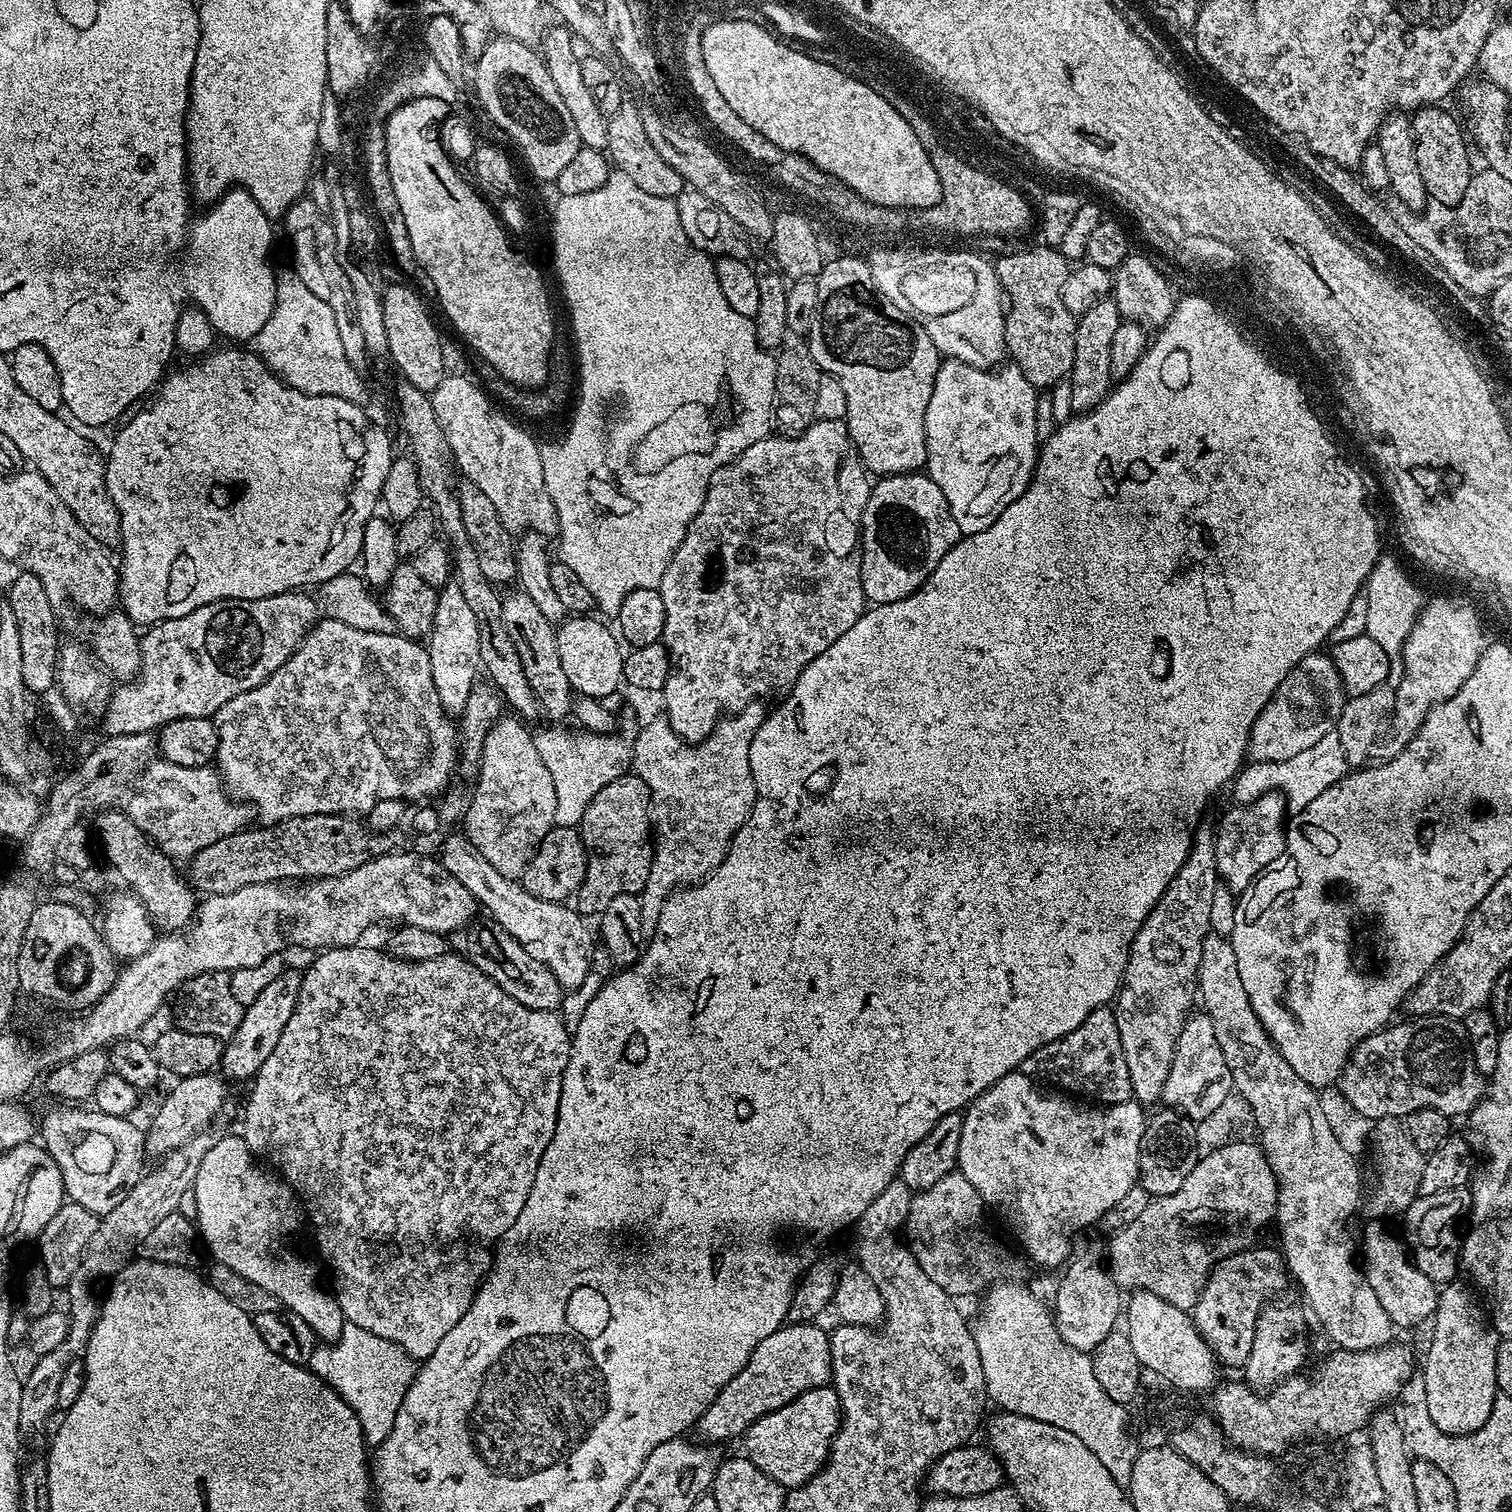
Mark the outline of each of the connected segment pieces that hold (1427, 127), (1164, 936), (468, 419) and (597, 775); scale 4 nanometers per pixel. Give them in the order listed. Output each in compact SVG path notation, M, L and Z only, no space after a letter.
M1425 106L1411 117L1411 124L1416 136L1419 173L1425 182L1427 199L1454 206L1462 202L1462 194L1466 194L1466 186L1470 186L1472 181L1474 167L1472 168L1472 160L1468 157L1469 141L1465 129L1463 132L1459 122L1442 109L1440 106Z
M1201 826L1192 833L1188 857L1174 878L1170 878L1170 884L1162 898L1158 898L1154 910L1150 910L1146 922L1142 922L1128 951L1128 965L1120 990L1114 997L1122 1054L1126 1054L1126 1070L1130 1070L1130 1086L1133 1097L1141 1105L1149 1106L1161 1099L1178 1034L1193 1011L1202 946L1210 928L1210 906L1217 887L1214 832L1211 827Z
M445 375L430 395L455 467L494 502L494 510L498 510L498 518L502 518L509 532L520 534L531 529L541 534L555 533L556 511L544 485L541 445L536 444L535 438L519 428L517 421L475 379Z
M576 730L571 736L564 732L560 741L552 748L552 740L542 734L536 736L538 755L546 762L546 770L550 770L550 779L554 781L554 818L557 828L574 828L582 822L582 814L586 814L586 806L602 790L605 781L625 775L632 767L633 737L619 734L600 735L585 730Z

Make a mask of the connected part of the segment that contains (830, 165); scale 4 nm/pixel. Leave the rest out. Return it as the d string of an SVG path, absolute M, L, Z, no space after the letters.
M717 19L710 24L712 25L708 29L703 29L699 33L702 38L702 46L700 47L702 58L706 58L706 70L710 70L719 92L726 98L726 103L738 113L738 118L750 122L750 126L754 126L754 130L758 130L758 134L766 134L766 138L770 138L770 142L774 142L774 146L780 147L783 151L796 152L799 156L804 156L810 162L814 162L814 166L818 166L826 174L830 174L844 187L854 190L867 204L877 204L883 208L929 208L942 198L942 182L938 178L938 170L934 170L934 162L927 157L926 150L918 142L918 137L910 128L909 122L906 122L901 114L895 112L894 106L882 94L863 84L858 78L843 73L840 69L824 68L824 64L812 64L816 58L815 55L805 52L802 56L796 56L800 48L785 42L779 35L773 34L763 23L756 23L753 20L744 22Z

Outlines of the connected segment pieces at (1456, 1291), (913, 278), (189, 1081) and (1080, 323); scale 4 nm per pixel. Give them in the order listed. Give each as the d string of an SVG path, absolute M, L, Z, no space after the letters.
M1462 1280L1441 1287L1432 1326L1432 1340L1426 1360L1422 1362L1431 1420L1440 1430L1452 1435L1473 1432L1490 1418L1498 1395L1497 1362L1502 1337L1496 1328L1491 1327L1477 1293Z
M880 248L868 265L875 288L930 334L941 357L989 370L1005 359L1006 297L990 260L968 250Z
M212 1072L181 1077L173 1084L175 1084L173 1088L165 1094L160 1109L153 1114L148 1126L146 1125L145 1146L147 1155L152 1158L164 1156L184 1144L191 1136L203 1133L207 1129L204 1127L223 1110L224 1099L228 1096L229 1085Z
M1115 299L1100 300L1086 314L1076 321L1074 338L1074 362L1070 379L1072 382L1072 411L1079 414L1089 412L1107 398L1114 381L1110 374L1110 345L1114 339L1114 330L1122 323L1122 317Z

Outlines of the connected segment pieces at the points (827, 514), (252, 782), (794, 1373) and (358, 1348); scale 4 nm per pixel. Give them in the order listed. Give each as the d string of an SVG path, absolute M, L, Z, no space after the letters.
M817 418L801 436L769 434L763 440L754 442L754 446L746 446L746 450L742 450L742 454L735 456L728 464L714 470L702 506L696 517L688 523L684 541L676 548L658 585L662 606L666 606L662 643L670 657L668 677L662 689L663 715L669 726L687 744L699 744L712 733L716 723L725 714L738 712L745 705L764 698L760 696L780 698L791 692L794 682L798 682L798 674L802 674L802 670L806 670L806 666L810 666L810 662L814 662L814 658L818 658L826 646L838 642L838 638L842 638L842 634L846 634L846 630L858 622L860 615L866 611L860 569L860 520L864 517L864 507L871 492L870 473L864 467L843 419Z
M317 619L316 623L309 627L304 640L296 647L290 659L278 670L274 670L274 674L270 674L266 682L254 686L254 690L238 694L238 698L230 698L230 702L226 702L226 706L222 706L216 712L214 723L218 730L218 750L215 763L218 765L224 787L235 799L251 806L255 815L256 812L260 815L261 825L277 824L283 820L310 814L367 814L382 799L427 801L424 800L427 796L432 796L447 786L456 764L458 768L458 728L453 717L440 704L430 660L427 647L423 643L403 634L378 634L370 630L354 630L354 626L346 626L346 622Z
M791 1322L781 1325L769 1337L762 1338L750 1354L746 1366L719 1391L714 1402L700 1415L696 1423L696 1430L701 1434L699 1437L712 1444L722 1444L722 1441L734 1437L737 1439L747 1431L749 1425L766 1413L781 1409L794 1398L800 1397L806 1390L825 1387L832 1376L829 1340L829 1333L814 1323L793 1324Z
M345 1323L342 1334L334 1342L317 1343L307 1367L352 1407L364 1431L365 1441L379 1446L394 1426L398 1406L402 1406L402 1398L406 1398L406 1390L410 1390L418 1364L393 1340L378 1338L378 1334L362 1330L362 1326Z

